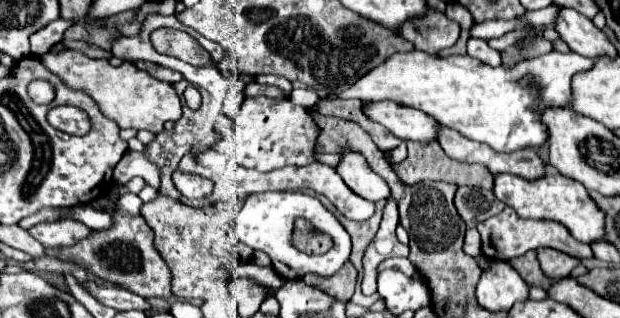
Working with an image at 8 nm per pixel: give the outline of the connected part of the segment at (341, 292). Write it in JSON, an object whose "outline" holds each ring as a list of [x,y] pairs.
{"outline":[[[348,261],[332,277],[322,279],[322,277],[304,277],[308,285],[316,285],[324,293],[333,296],[341,302],[348,302],[351,293],[354,293],[358,272]]]}

